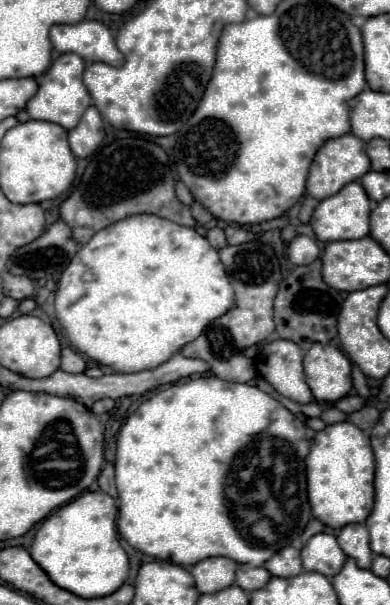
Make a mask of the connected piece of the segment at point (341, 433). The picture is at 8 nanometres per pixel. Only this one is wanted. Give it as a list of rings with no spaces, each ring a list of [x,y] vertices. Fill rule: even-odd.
[[[348,421],[328,425],[326,429],[318,431],[312,439],[312,447],[306,457],[306,477],[310,509],[318,521],[332,529],[340,529],[348,523],[364,523],[374,505],[374,453],[368,435]]]

